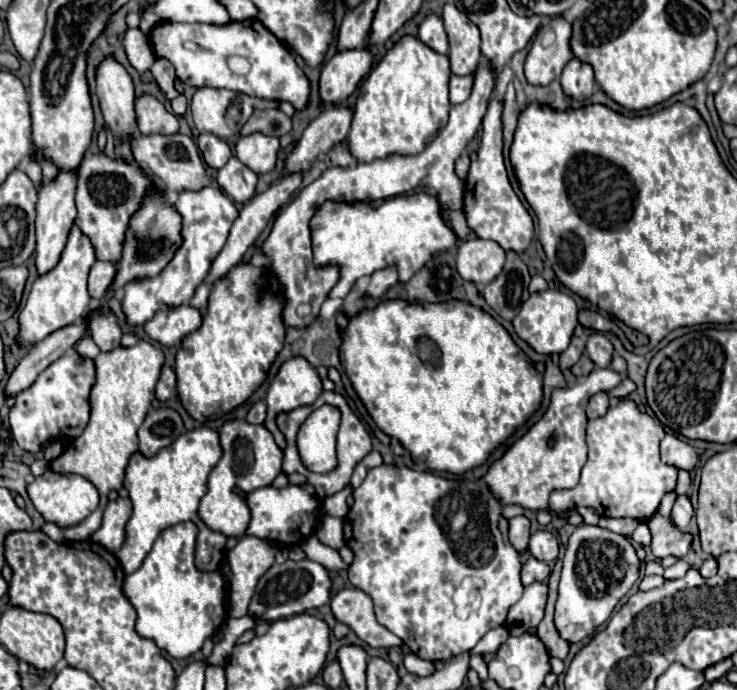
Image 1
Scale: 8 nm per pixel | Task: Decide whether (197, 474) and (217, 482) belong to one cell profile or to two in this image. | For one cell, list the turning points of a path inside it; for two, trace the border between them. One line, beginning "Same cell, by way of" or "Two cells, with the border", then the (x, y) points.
Two cells, with the border (219, 441), (223, 450), (222, 457), (208, 476), (208, 492), (200, 500), (198, 508), (198, 514), (201, 518)

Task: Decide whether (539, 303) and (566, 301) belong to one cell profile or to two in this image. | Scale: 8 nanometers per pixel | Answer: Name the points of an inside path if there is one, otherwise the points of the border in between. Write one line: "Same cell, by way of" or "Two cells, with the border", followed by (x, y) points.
Same cell, by way of (548, 300)

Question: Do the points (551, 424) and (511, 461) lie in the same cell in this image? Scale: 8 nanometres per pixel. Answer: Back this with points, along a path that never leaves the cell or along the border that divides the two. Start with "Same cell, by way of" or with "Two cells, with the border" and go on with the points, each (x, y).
Same cell, by way of (530, 446)

